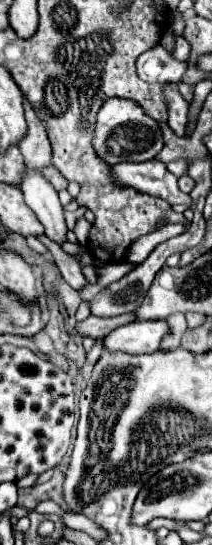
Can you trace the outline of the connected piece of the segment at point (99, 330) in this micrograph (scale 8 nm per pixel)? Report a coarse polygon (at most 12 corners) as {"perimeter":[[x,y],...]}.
{"perimeter":[[135,313],[81,321],[77,331],[93,339],[135,321]]}

